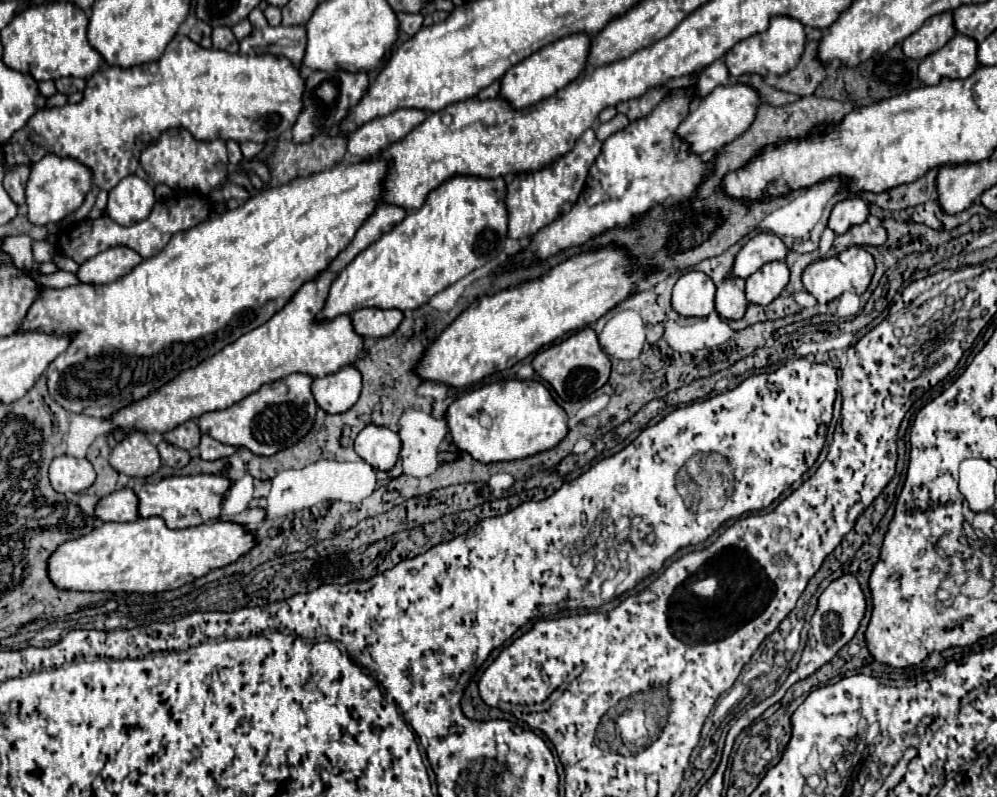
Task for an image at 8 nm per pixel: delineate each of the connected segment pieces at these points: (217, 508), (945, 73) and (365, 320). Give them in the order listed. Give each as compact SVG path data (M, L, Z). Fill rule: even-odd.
M197 474L197 476L173 476L165 478L157 484L143 484L139 494L139 516L159 516L165 520L167 528L191 528L199 526L211 520L217 520L221 516L221 504L223 494L229 490L231 480L225 476L209 476L209 474Z
M955 34L941 50L921 60L919 80L939 84L941 78L967 78L977 66L977 42L965 34Z
M361 308L361 310L355 310L351 316L353 316L355 332L365 338L389 336L403 320L403 312L397 308L391 308L391 310Z

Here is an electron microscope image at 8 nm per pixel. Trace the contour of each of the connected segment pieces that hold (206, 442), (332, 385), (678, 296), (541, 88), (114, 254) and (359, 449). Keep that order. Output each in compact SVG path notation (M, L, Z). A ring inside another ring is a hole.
M201 436L201 444L199 444L199 456L203 460L219 460L219 458L225 458L225 456L231 456L235 452L233 446L227 446L227 444L221 444L217 440L213 440L211 436Z
M343 366L339 372L315 378L313 396L317 406L329 414L341 414L349 410L361 394L361 372L353 366Z
M687 270L673 286L671 306L681 316L709 316L715 310L713 280L703 272Z
M573 34L573 36L561 38L545 48L541 48L539 52L521 60L519 64L515 64L513 68L509 68L503 74L499 96L503 100L509 100L509 104L513 104L513 108L527 108L529 104L535 104L537 100L553 96L553 92L561 90L563 86L567 86L571 80L575 80L583 72L583 68L587 64L589 44L591 44L591 38L587 34Z
M115 246L81 264L77 270L77 276L81 282L87 282L87 284L109 284L129 274L141 262L143 258L131 248Z
M367 426L355 438L355 452L371 464L375 470L389 472L401 450L401 440L397 440L397 432L385 426Z

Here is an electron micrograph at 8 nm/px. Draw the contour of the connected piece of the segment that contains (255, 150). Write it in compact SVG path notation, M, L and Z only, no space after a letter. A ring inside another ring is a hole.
M243 142L241 144L241 150L243 150L245 160L253 160L263 148L265 148L265 144L257 144L257 142Z

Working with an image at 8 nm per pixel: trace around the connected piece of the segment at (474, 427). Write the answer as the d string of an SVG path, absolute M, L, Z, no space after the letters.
M505 380L471 390L463 398L455 400L447 410L447 424L457 448L469 452L475 460L489 464L499 460L521 460L545 450L555 448L569 432L565 410L553 400L551 392L535 380Z

